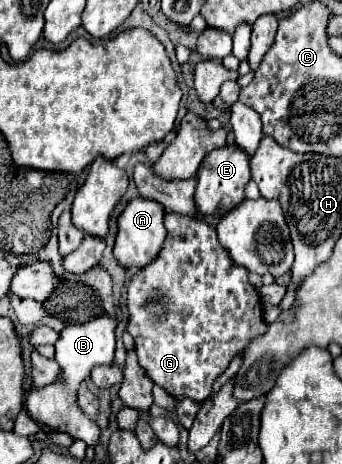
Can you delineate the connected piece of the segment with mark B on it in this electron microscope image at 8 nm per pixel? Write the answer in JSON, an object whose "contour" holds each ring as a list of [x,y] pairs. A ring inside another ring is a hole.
{"contour":[[[100,315],[88,323],[82,325],[66,325],[60,331],[60,337],[56,341],[56,355],[54,361],[60,365],[58,381],[54,381],[48,387],[34,387],[26,399],[24,407],[26,411],[42,425],[68,433],[72,437],[80,437],[86,441],[86,445],[96,445],[100,439],[100,429],[94,425],[78,407],[78,387],[80,383],[90,375],[90,369],[96,365],[110,365],[114,361],[114,329],[116,319],[108,315]]]}

